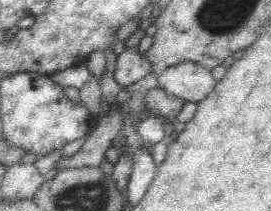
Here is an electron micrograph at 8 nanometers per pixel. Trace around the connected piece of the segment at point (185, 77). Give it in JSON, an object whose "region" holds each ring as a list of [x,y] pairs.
{"region":[[[185,61],[157,74],[158,87],[183,99],[185,102],[198,102],[213,92],[217,81],[213,73],[202,65]]]}

